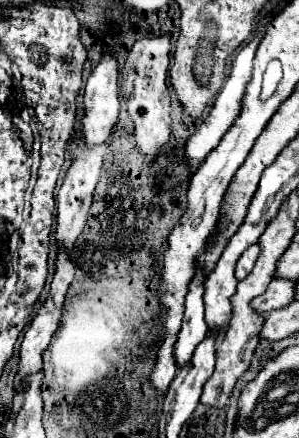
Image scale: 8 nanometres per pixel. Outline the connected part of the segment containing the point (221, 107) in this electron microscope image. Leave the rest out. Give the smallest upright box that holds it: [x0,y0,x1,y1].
[185,17,271,173]

